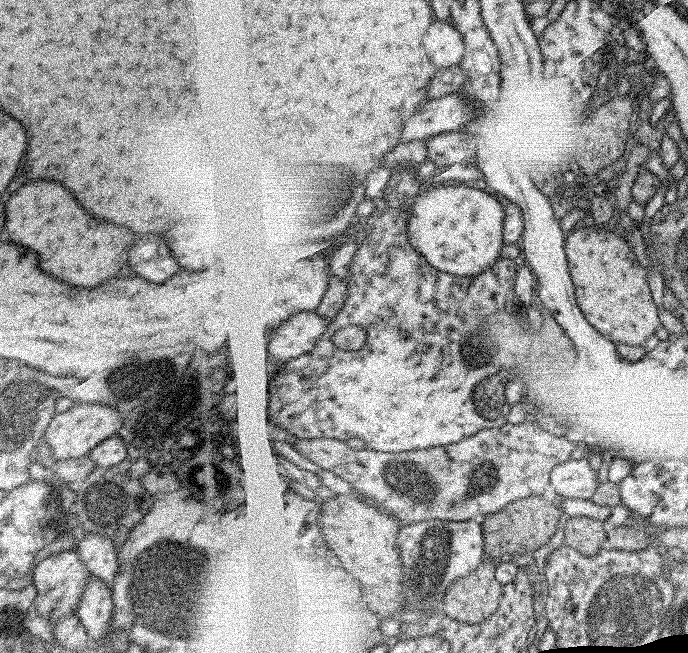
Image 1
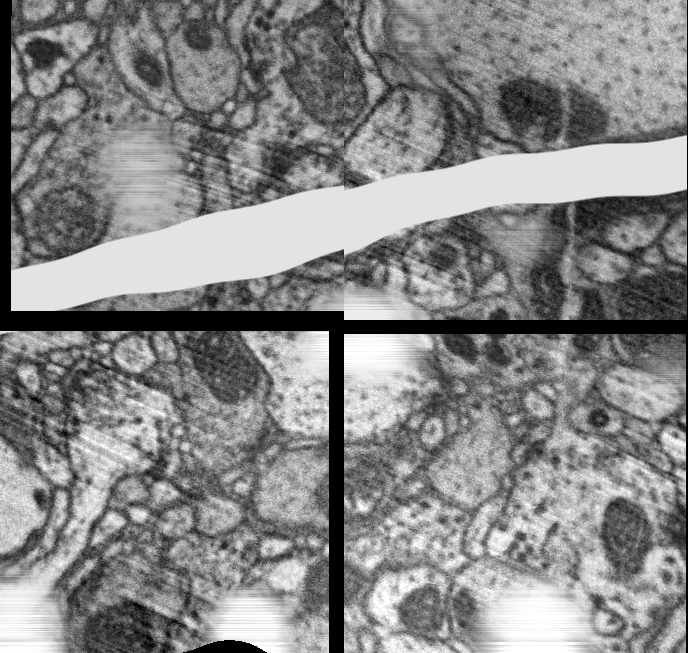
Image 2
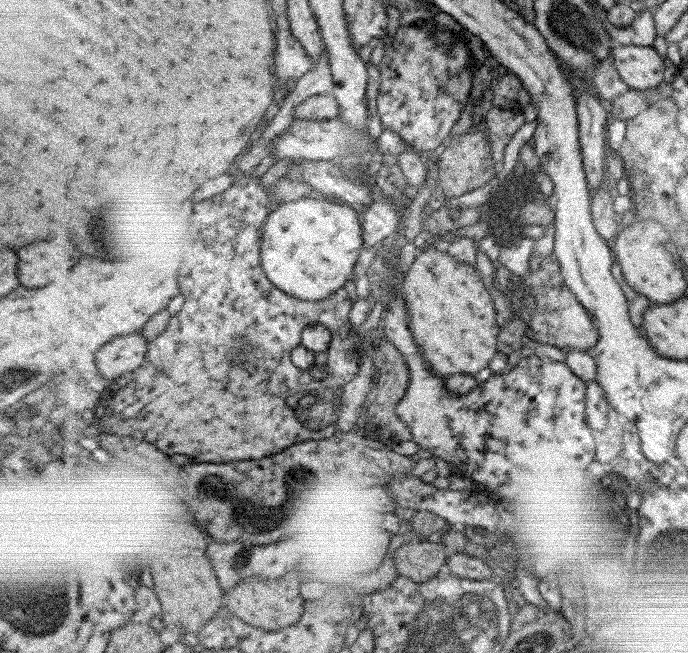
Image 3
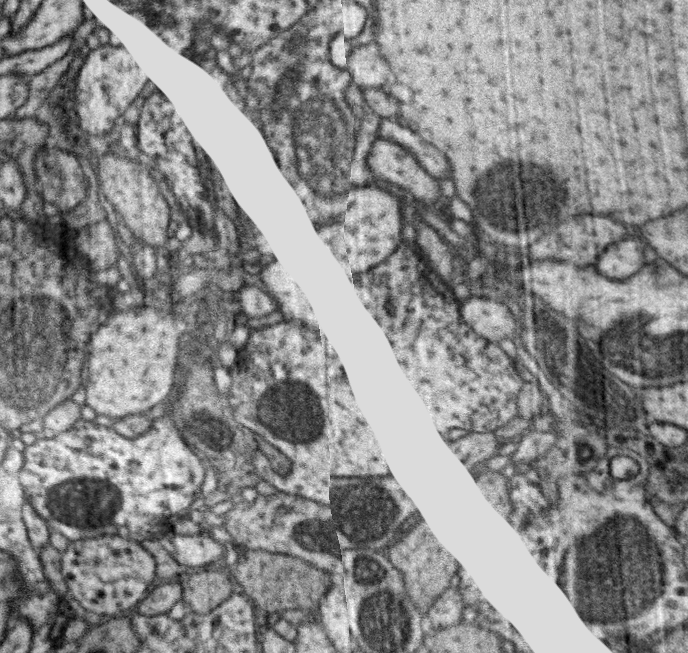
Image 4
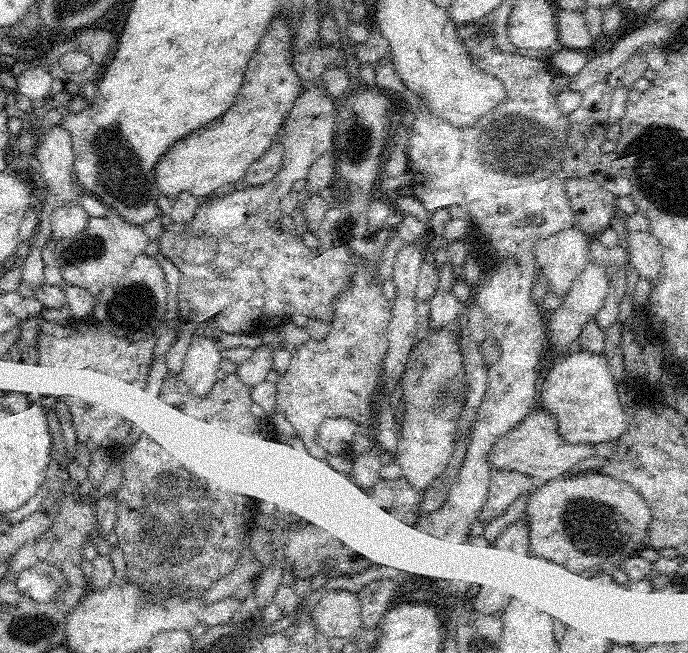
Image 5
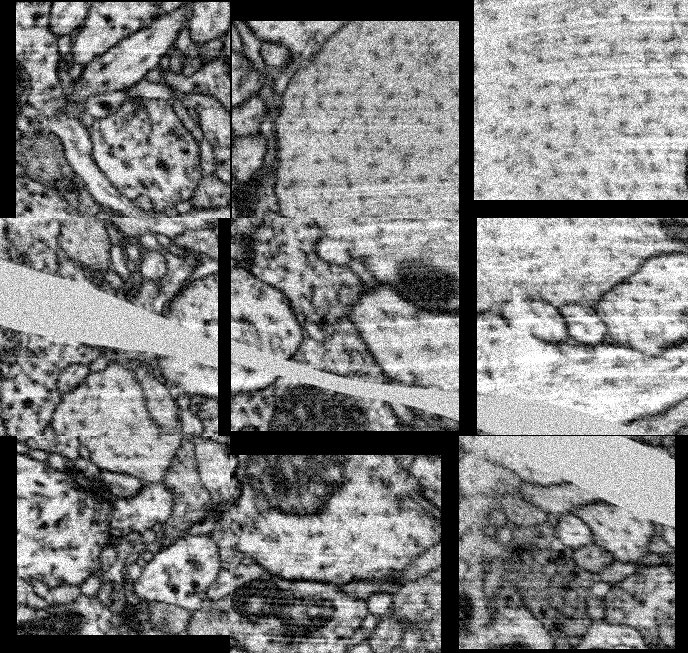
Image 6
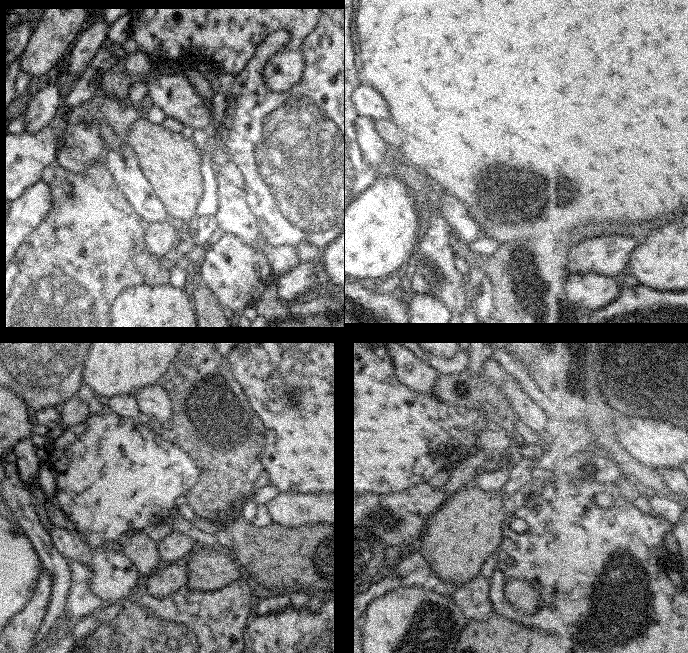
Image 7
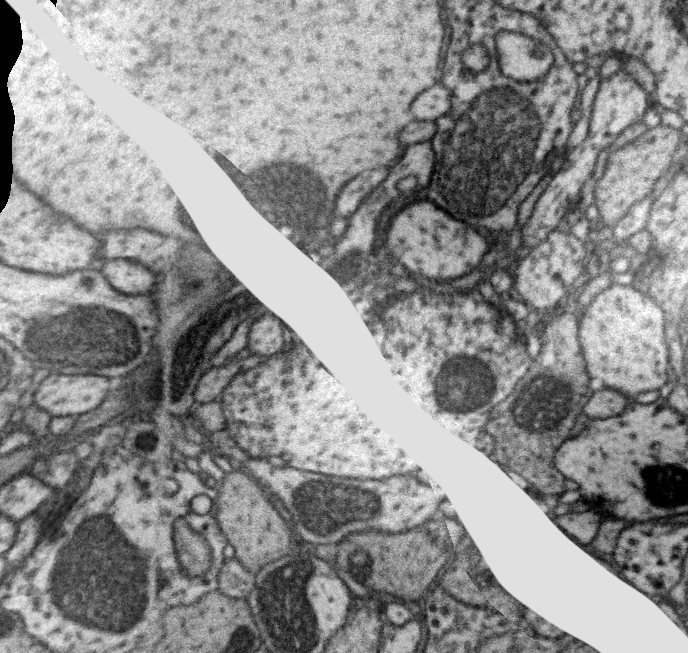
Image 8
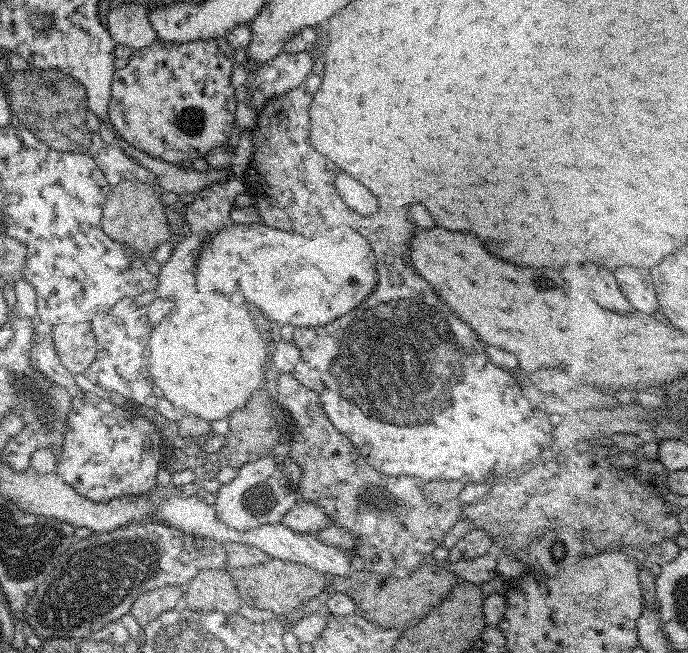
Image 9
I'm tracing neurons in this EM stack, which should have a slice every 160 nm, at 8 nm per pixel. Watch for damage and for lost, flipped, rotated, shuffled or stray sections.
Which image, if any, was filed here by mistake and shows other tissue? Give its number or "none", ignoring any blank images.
5

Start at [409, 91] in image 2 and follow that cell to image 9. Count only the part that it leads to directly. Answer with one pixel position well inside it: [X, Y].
[302, 270]

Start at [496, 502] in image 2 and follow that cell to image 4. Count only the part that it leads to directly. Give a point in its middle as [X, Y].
[447, 609]

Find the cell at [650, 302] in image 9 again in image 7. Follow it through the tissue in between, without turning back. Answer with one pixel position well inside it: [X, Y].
[589, 291]

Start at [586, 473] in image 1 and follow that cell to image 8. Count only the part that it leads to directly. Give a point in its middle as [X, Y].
[583, 526]

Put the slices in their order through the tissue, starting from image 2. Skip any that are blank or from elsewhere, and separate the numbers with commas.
2, 7, 8, 4, 1, 3, 6, 9

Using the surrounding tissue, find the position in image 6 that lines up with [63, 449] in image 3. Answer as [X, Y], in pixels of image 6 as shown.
[482, 538]

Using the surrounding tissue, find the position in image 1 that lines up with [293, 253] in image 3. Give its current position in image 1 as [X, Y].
[456, 239]

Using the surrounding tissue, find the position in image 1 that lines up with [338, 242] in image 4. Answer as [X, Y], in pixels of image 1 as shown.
[455, 206]

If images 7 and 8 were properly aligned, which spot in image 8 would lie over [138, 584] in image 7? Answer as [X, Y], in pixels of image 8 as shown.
[623, 567]

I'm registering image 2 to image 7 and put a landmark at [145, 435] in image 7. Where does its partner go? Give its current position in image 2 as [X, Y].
[155, 378]

